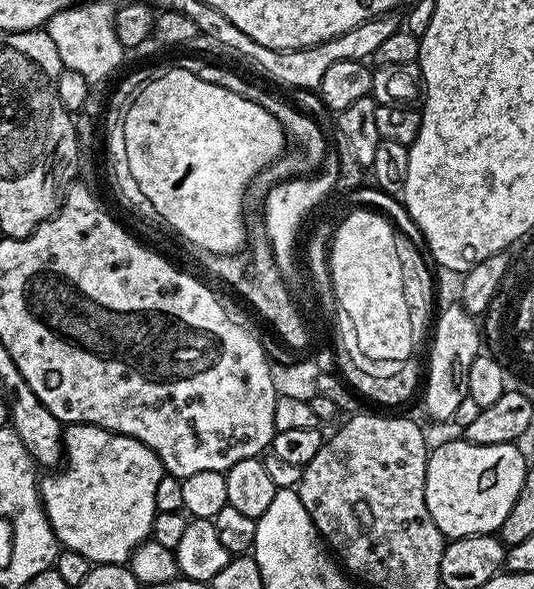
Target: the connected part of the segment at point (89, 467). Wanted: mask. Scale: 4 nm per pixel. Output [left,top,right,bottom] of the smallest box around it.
[39,424,165,565]

